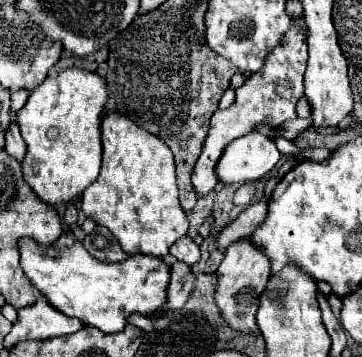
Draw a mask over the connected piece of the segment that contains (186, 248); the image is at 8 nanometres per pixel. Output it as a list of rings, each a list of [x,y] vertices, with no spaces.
[[[185,235],[183,239],[177,239],[171,245],[169,253],[175,255],[179,261],[185,261],[187,265],[195,265],[199,261],[199,247],[197,247],[197,243],[189,235]]]

